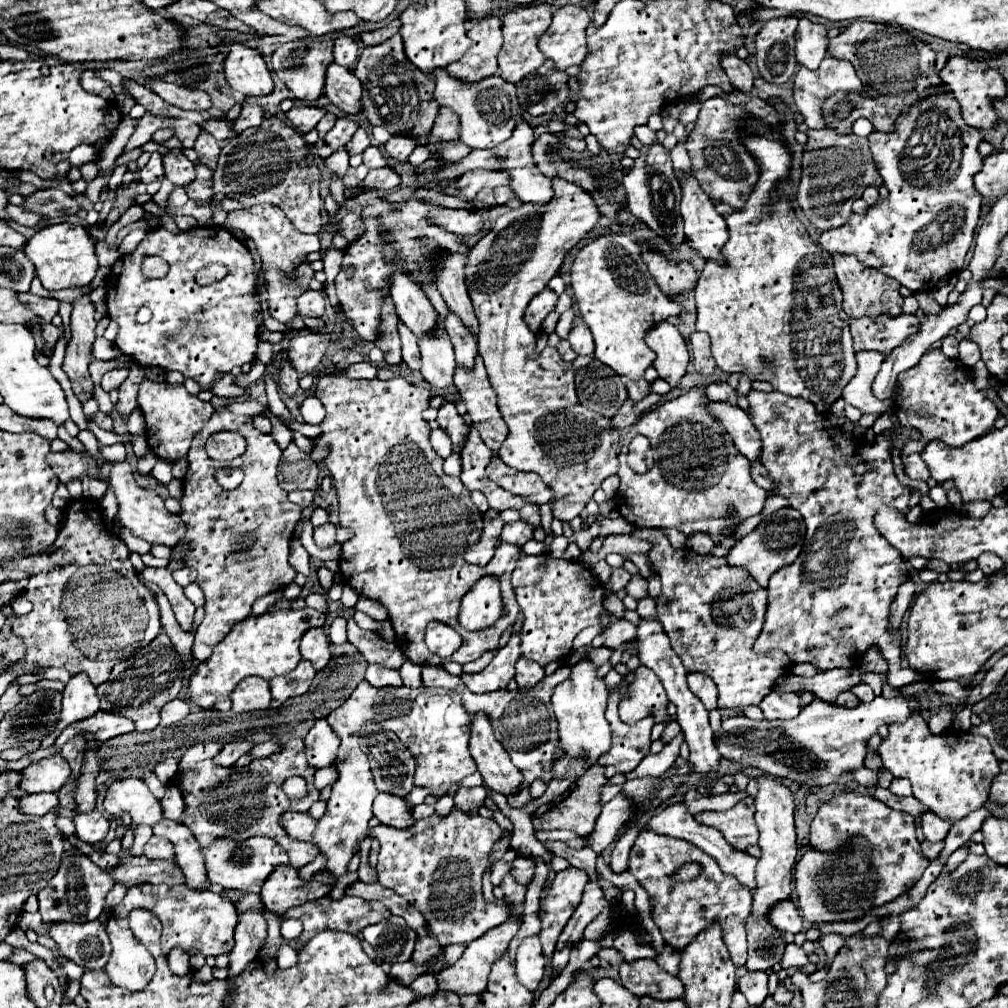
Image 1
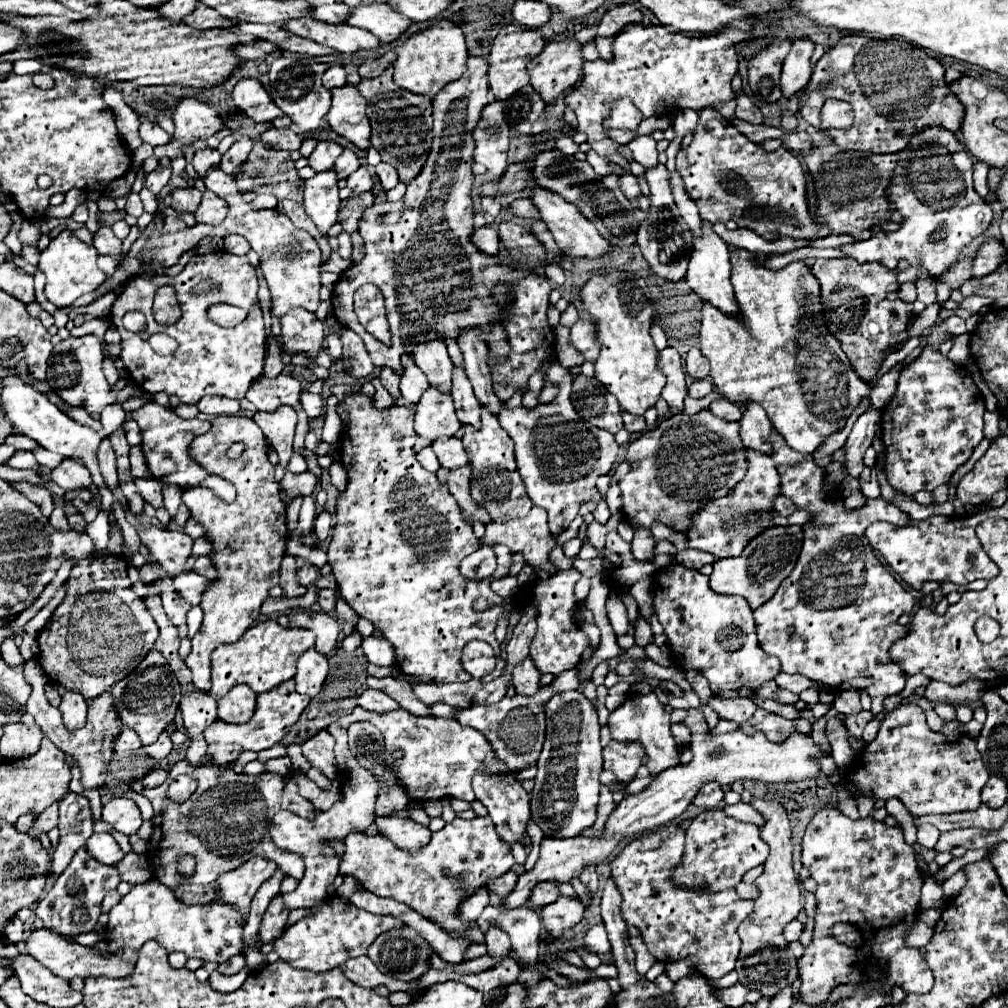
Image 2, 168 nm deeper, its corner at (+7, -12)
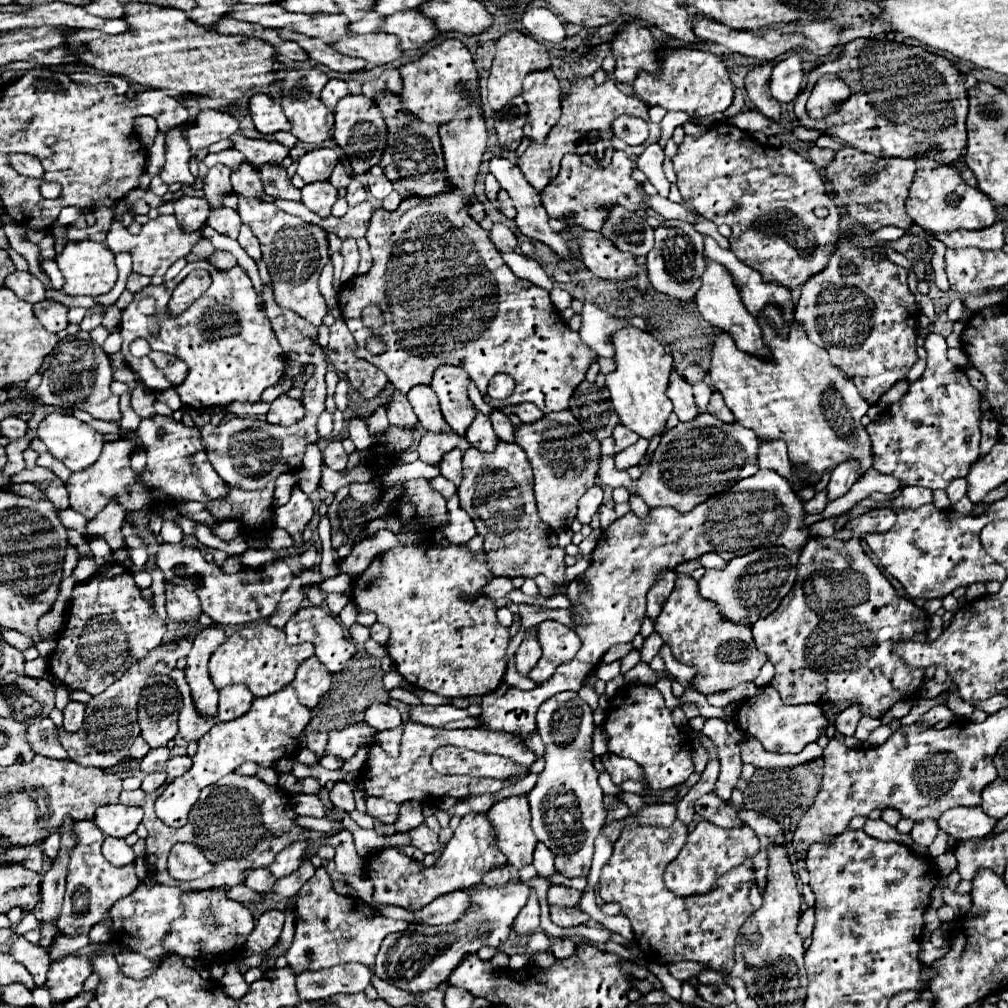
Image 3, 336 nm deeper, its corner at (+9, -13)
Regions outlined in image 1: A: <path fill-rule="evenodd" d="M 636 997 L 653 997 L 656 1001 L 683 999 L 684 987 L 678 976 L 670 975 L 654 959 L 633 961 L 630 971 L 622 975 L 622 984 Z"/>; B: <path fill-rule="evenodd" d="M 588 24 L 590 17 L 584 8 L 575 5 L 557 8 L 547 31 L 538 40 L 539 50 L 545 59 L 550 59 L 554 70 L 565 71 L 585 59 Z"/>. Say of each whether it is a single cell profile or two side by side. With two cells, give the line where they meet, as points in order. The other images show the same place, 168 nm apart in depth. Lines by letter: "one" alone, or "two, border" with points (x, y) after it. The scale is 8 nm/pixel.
A: one
B: one

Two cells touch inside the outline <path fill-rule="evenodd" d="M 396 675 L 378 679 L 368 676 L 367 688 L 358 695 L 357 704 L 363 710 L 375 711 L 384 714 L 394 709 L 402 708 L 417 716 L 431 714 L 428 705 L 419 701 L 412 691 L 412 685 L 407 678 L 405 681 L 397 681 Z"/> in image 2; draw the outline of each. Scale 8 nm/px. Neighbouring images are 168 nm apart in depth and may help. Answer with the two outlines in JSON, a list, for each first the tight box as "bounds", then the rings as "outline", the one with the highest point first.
[{"bounds":[366,674,431,716],"outline":[[[393,674],[388,677],[378,679],[374,676],[368,676],[366,680],[367,688],[378,689],[387,693],[400,705],[403,710],[409,711],[417,716],[426,716],[431,714],[428,705],[419,701],[412,691],[412,685],[407,678],[403,678],[405,681],[397,681],[396,675]]]},{"bounds":[356,688,400,714],"outline":[[[365,688],[356,698],[357,704],[363,707],[363,710],[375,711],[379,714],[400,708],[391,696],[378,689]]]}]

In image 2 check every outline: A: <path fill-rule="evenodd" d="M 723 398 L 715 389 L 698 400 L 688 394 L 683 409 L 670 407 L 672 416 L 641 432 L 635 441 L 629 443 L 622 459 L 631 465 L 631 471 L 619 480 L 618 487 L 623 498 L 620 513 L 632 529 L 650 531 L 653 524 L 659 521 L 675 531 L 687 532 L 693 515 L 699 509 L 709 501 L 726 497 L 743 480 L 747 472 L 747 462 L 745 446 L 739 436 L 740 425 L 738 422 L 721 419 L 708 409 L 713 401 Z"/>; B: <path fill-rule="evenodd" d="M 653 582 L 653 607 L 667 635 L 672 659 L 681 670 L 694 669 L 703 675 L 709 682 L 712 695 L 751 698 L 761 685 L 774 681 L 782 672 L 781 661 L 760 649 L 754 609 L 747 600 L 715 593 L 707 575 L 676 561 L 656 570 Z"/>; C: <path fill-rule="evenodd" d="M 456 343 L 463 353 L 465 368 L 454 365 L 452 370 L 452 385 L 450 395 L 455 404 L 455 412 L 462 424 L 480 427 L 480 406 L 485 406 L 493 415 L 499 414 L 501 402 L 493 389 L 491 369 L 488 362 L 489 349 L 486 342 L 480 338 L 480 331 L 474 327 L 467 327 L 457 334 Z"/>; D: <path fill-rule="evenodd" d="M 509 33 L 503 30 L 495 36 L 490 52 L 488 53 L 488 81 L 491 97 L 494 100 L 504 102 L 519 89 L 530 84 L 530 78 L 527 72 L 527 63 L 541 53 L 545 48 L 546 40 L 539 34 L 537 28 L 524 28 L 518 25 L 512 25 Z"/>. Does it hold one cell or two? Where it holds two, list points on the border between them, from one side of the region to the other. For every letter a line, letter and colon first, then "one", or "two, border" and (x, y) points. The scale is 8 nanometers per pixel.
A: two, border (707, 409), (701, 408), (697, 412), (688, 415), (672, 414)
B: one
C: two, border (464, 368), (463, 370), (471, 385), (474, 397), (480, 405)
D: one

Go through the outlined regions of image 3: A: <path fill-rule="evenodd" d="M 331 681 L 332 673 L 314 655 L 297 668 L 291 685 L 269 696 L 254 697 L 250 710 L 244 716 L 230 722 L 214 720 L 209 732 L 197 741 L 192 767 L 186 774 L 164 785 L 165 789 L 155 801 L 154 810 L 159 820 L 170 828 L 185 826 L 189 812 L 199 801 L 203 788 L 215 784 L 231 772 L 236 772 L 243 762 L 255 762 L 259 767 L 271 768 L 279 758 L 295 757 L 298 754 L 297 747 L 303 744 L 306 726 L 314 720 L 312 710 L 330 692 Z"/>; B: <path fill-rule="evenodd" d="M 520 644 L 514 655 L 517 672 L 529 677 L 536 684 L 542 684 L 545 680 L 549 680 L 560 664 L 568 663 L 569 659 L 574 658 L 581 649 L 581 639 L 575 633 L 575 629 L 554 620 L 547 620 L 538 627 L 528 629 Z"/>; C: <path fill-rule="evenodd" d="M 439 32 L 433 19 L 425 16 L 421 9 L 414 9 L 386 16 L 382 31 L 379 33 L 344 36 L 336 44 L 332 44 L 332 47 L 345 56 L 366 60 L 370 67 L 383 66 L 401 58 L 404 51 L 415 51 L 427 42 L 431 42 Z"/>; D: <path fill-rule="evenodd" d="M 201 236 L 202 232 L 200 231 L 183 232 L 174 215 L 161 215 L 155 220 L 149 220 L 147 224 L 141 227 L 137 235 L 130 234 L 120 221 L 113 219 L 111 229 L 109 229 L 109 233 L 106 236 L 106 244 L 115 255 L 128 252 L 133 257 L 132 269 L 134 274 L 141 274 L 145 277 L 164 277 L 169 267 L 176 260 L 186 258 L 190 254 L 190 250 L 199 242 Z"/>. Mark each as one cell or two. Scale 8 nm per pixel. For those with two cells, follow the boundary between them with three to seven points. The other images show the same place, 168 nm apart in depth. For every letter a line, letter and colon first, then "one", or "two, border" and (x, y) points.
A: two, border (289, 685), (293, 688), (297, 699), (311, 710)
B: two, border (538, 627), (537, 639), (541, 647), (541, 655), (528, 672), (528, 676)
C: two, border (381, 31), (393, 33), (397, 37), (399, 47), (403, 51)
D: one

